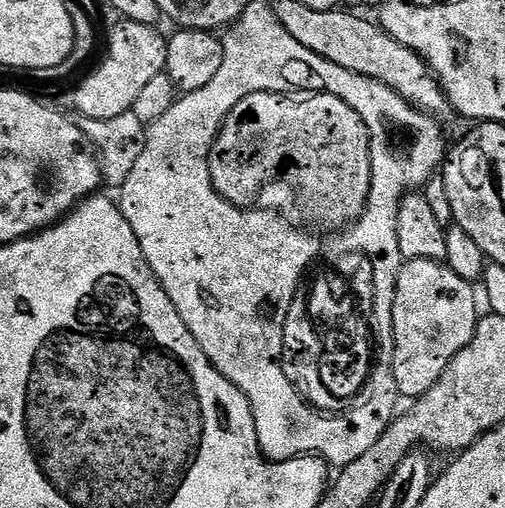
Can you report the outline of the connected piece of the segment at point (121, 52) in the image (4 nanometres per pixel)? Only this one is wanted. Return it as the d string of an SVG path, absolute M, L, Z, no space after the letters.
M121 18L108 35L104 60L85 77L76 91L76 107L86 118L114 118L132 109L138 93L154 77L165 74L168 39L151 23Z

